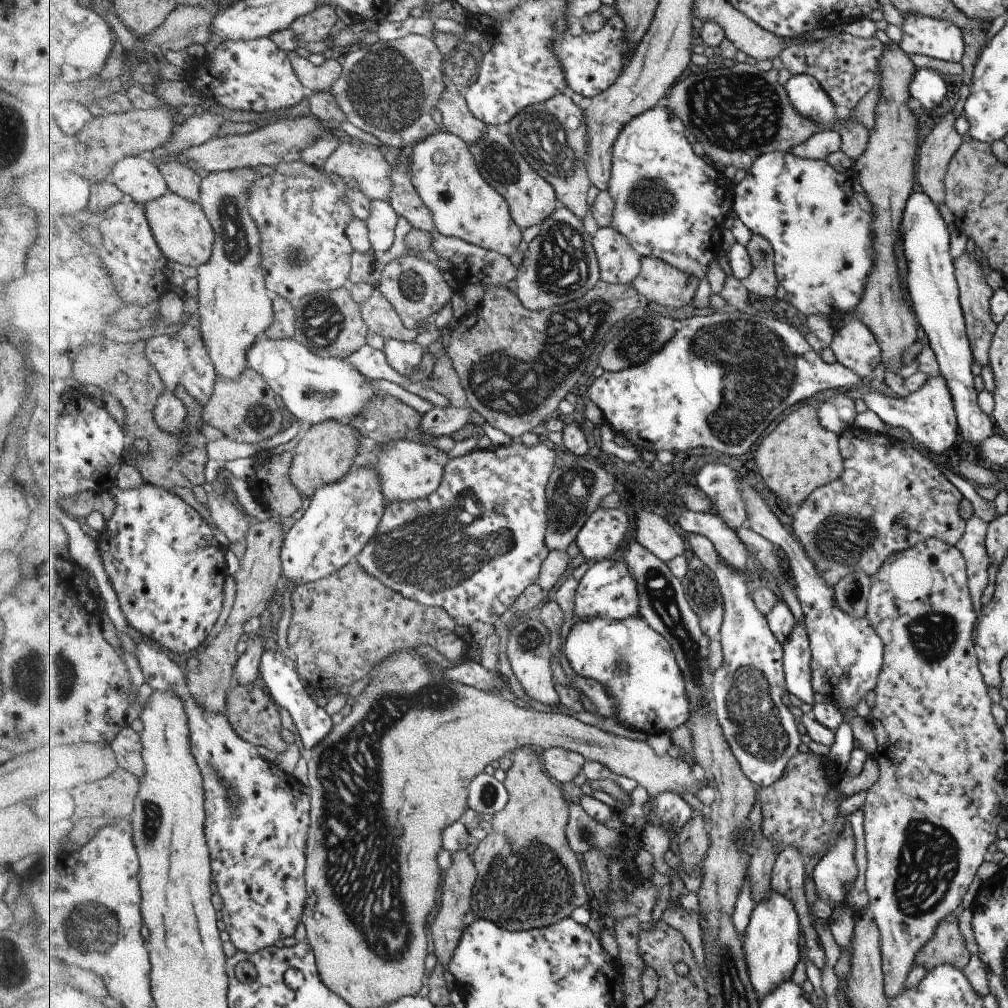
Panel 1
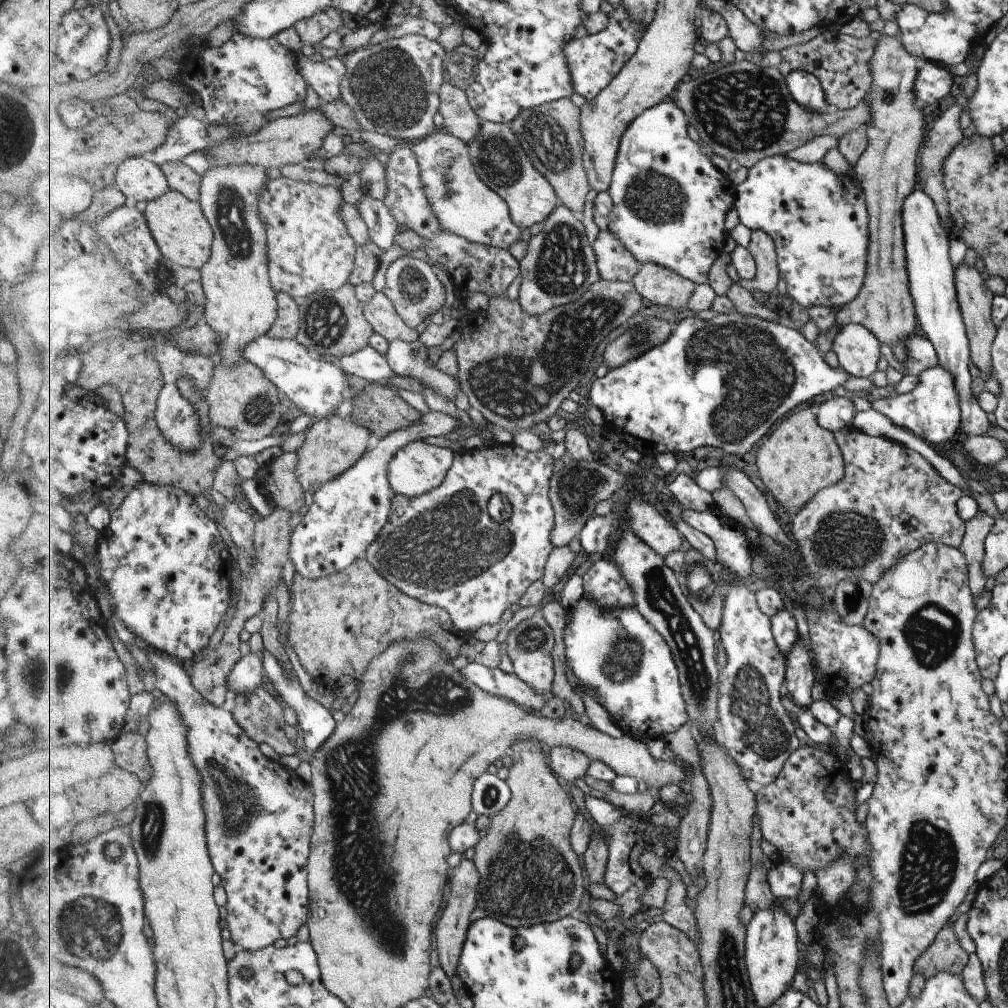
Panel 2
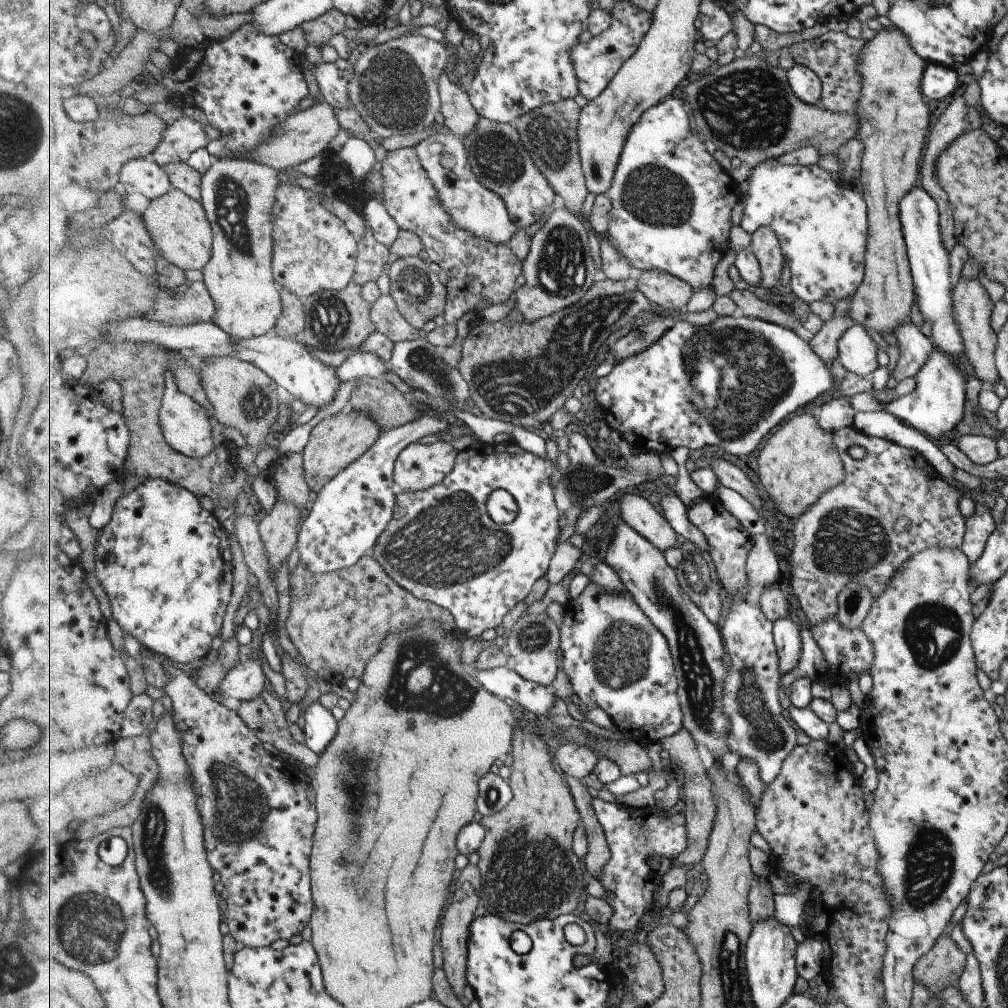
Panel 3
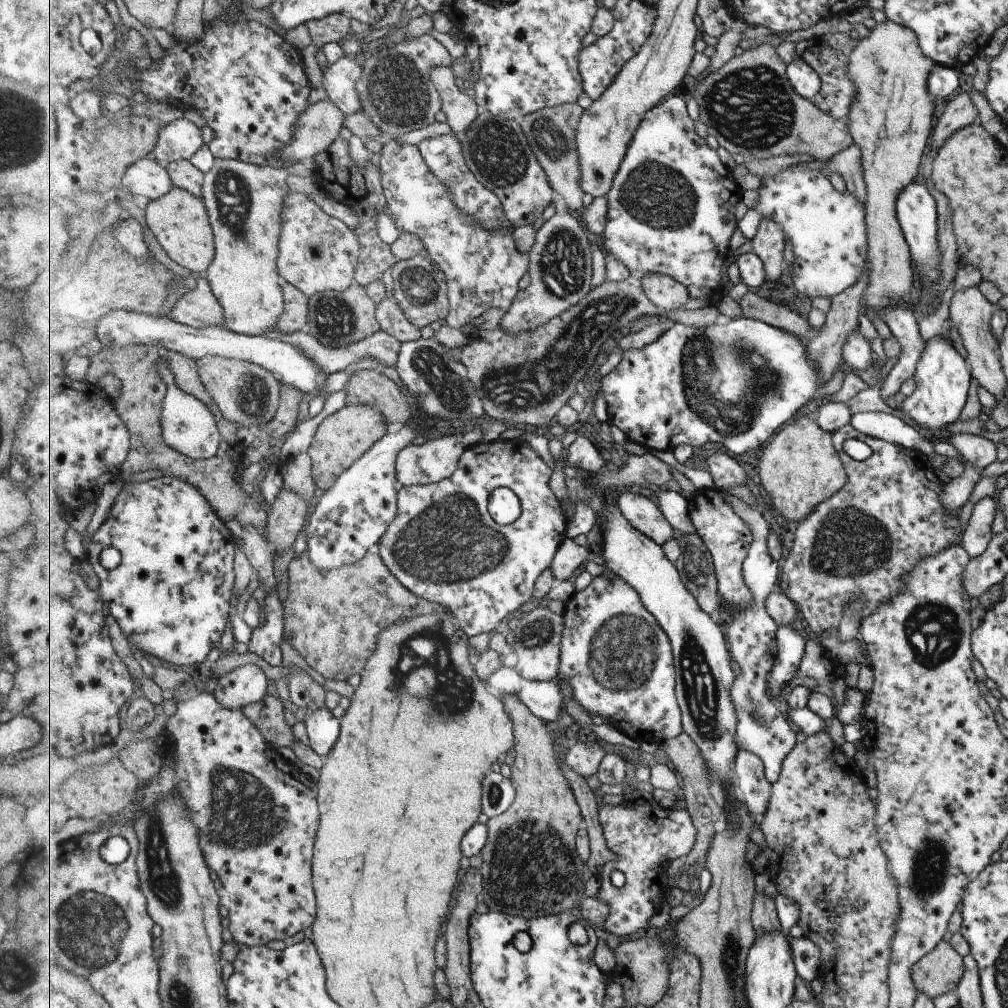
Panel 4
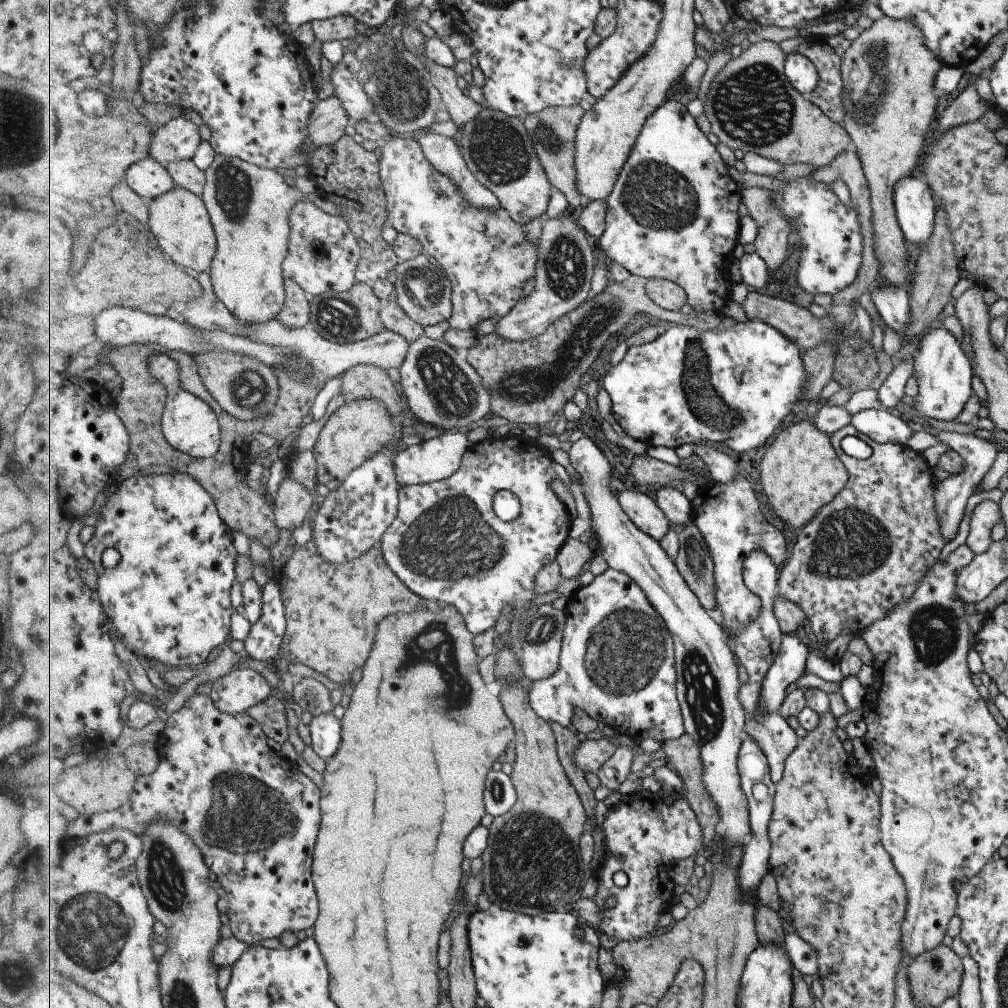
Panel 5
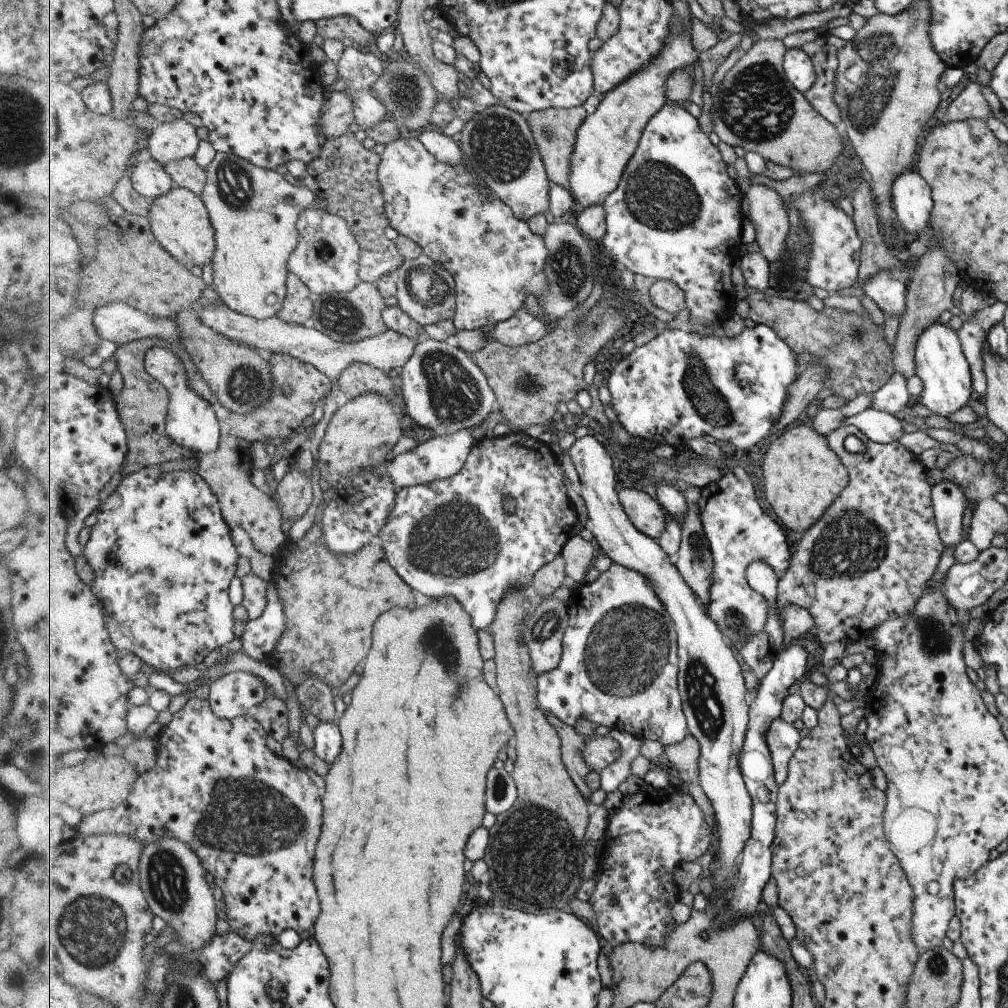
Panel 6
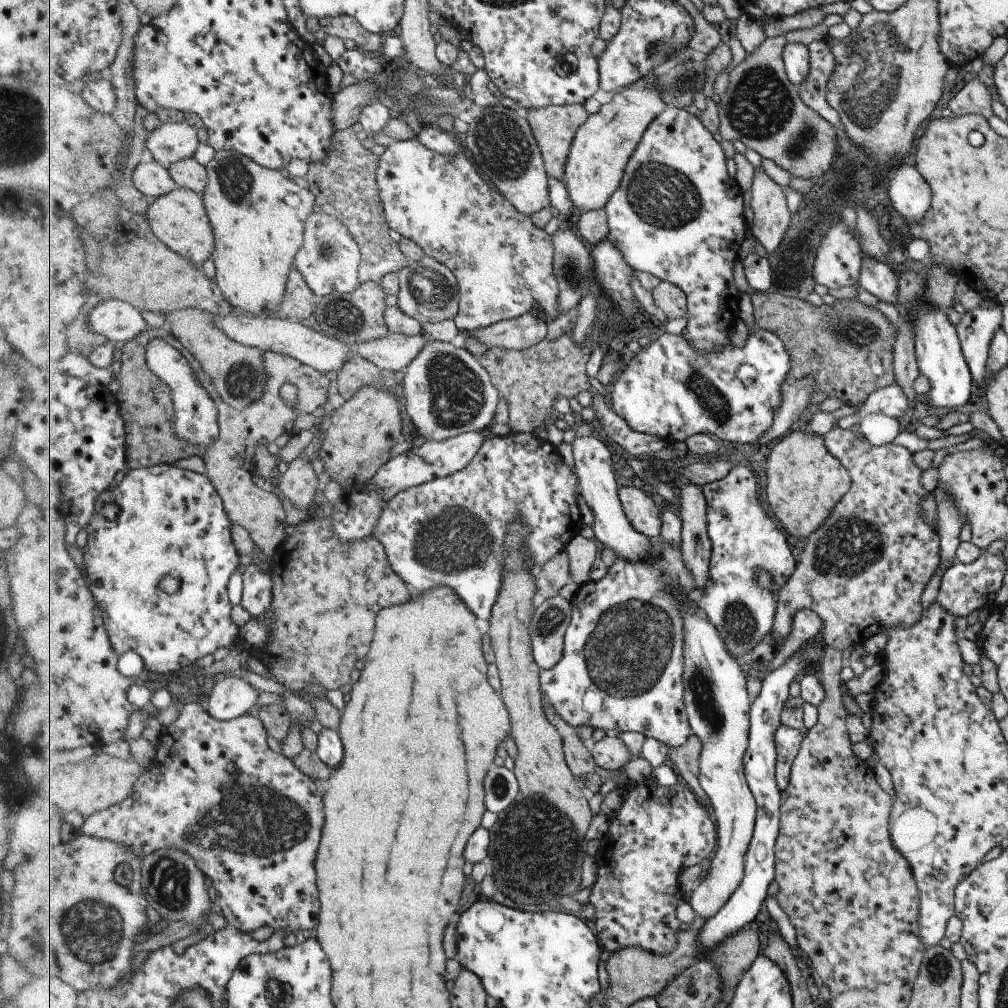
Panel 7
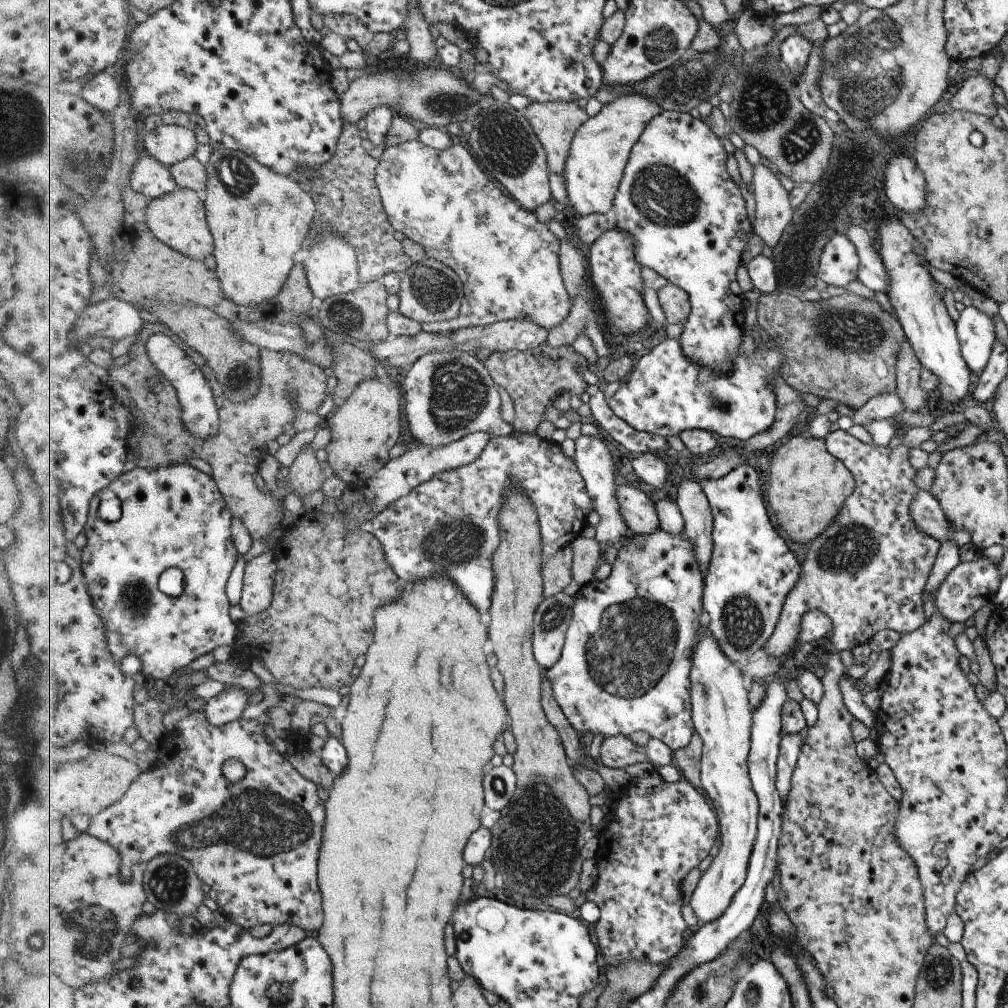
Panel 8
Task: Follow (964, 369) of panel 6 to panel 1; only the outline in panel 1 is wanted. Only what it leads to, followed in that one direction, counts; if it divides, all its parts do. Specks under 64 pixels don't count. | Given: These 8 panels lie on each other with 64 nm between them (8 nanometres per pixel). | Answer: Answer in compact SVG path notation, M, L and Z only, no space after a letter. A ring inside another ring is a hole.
M939 375L927 376L923 386L905 397L893 399L881 393L865 391L860 400L863 400L865 407L885 425L902 428L910 443L917 445L920 449L925 449L933 456L946 454L957 438L951 398L946 383Z

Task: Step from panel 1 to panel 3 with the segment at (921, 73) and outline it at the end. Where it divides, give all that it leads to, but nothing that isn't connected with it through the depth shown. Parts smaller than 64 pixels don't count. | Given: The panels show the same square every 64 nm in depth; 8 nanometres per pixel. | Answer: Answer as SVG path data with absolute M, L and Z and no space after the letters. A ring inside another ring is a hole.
M927 63L927 68L921 74L921 82L919 82L919 92L927 98L927 100L940 100L949 96L957 82L957 74L955 69L947 68L943 65L935 63Z

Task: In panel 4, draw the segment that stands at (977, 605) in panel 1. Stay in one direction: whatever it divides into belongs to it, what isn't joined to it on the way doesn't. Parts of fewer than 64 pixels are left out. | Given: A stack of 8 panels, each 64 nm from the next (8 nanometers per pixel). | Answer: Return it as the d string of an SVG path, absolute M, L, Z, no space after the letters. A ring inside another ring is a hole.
M983 497L973 505L960 541L961 548L969 554L970 559L981 554L991 540L990 526L995 514L995 505L996 501L989 497Z

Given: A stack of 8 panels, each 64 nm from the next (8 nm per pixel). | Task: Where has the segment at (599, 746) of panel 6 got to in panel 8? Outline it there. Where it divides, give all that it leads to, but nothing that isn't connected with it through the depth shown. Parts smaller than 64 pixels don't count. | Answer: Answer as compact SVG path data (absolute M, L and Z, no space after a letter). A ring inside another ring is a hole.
M627 735L606 737L600 746L601 764L623 769L639 762L649 762L645 746L635 744Z

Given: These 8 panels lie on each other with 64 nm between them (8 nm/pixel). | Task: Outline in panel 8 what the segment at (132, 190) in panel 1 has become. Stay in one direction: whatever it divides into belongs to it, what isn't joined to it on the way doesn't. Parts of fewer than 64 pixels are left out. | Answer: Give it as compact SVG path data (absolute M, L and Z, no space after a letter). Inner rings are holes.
M149 154L141 156L133 166L129 184L150 200L175 192L179 186L168 167Z

